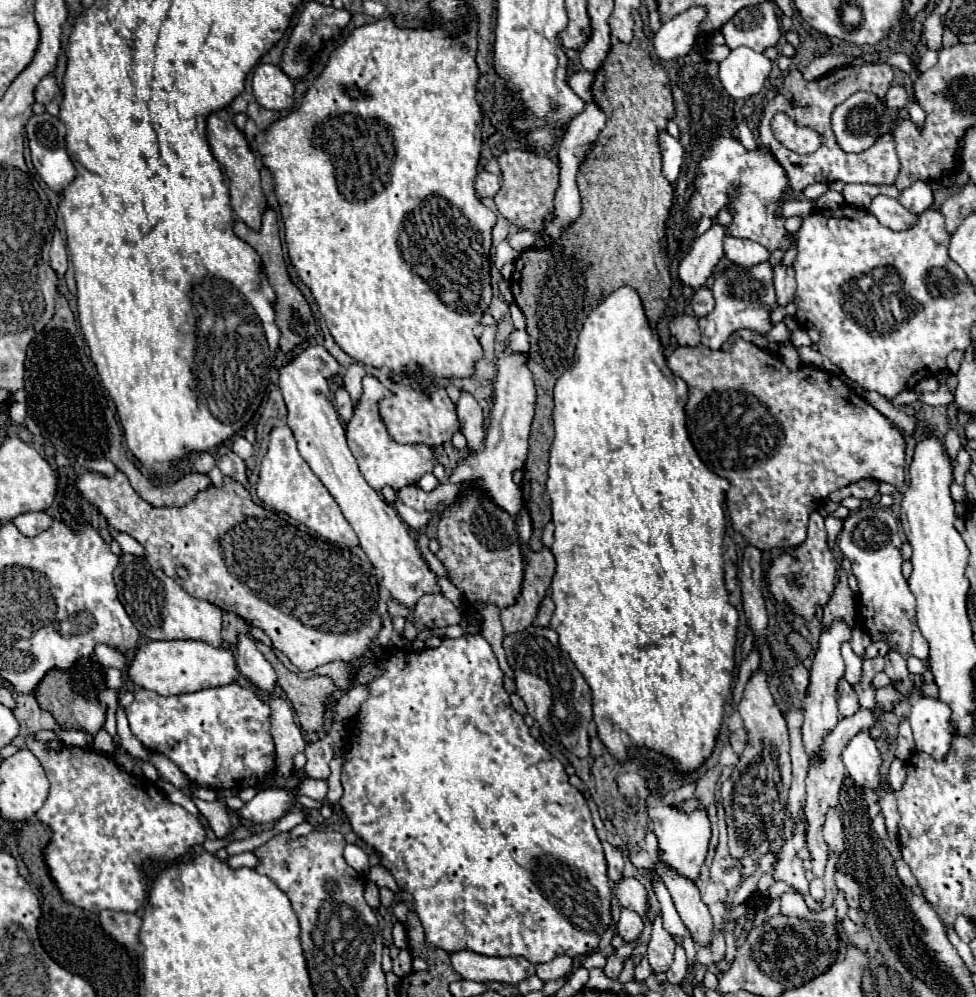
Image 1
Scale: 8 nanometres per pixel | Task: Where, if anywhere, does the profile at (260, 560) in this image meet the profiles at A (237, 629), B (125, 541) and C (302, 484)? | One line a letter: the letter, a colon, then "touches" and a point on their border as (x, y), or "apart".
A: touches (236, 614)
B: touches (133, 538)
C: touches (329, 540)

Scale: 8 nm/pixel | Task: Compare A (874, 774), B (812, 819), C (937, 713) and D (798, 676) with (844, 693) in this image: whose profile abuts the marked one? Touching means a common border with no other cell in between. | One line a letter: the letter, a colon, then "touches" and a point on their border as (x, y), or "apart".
A: apart
B: touches (853, 715)
C: apart
D: apart

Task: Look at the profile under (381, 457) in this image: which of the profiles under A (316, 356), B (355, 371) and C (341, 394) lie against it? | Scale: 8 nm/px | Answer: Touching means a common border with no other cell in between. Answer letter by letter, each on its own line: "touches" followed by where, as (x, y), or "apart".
A: touches (357, 462)
B: touches (362, 390)
C: touches (351, 417)

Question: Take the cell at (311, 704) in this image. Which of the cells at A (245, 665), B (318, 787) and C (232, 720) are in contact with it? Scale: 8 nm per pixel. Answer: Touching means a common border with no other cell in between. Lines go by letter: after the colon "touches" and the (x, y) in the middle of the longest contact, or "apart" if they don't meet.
A: touches (270, 663)
B: apart
C: apart

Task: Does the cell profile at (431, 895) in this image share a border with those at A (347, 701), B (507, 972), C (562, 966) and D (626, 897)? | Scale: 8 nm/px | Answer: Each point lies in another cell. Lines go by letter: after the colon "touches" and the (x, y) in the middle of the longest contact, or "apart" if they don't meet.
A: touches (361, 703)
B: touches (494, 956)
C: touches (555, 957)
D: touches (612, 891)

